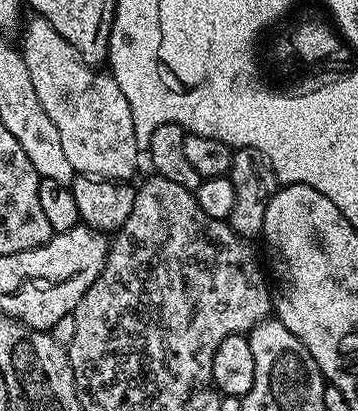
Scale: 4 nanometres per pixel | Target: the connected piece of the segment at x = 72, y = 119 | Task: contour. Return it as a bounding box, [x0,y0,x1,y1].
[21,16,141,180]

